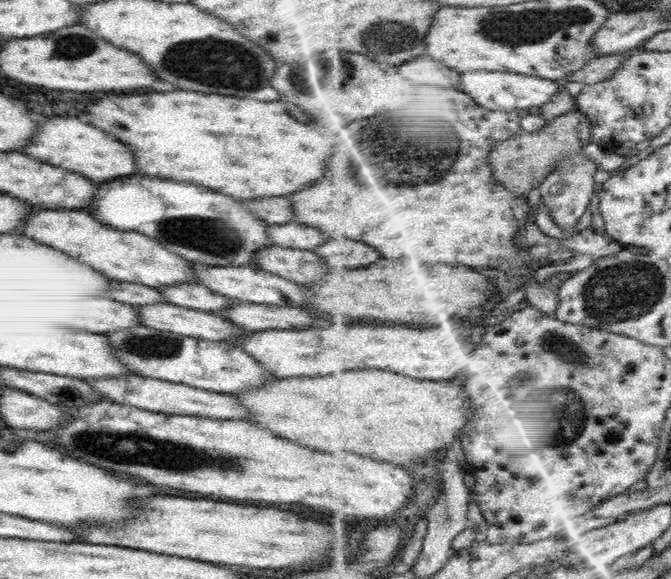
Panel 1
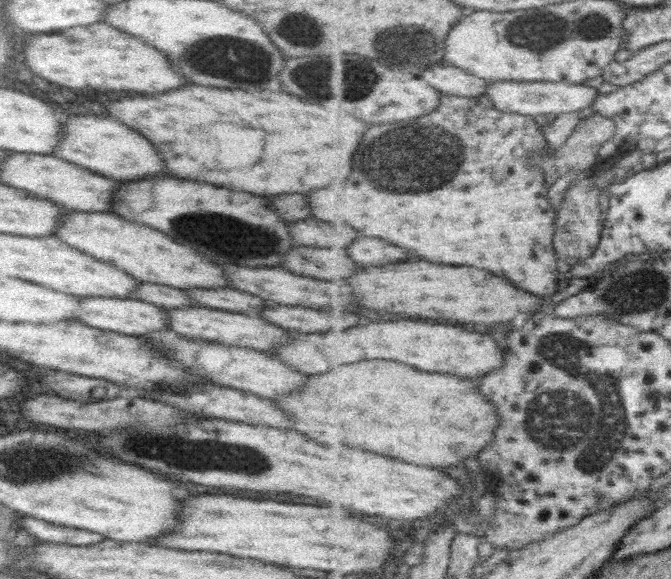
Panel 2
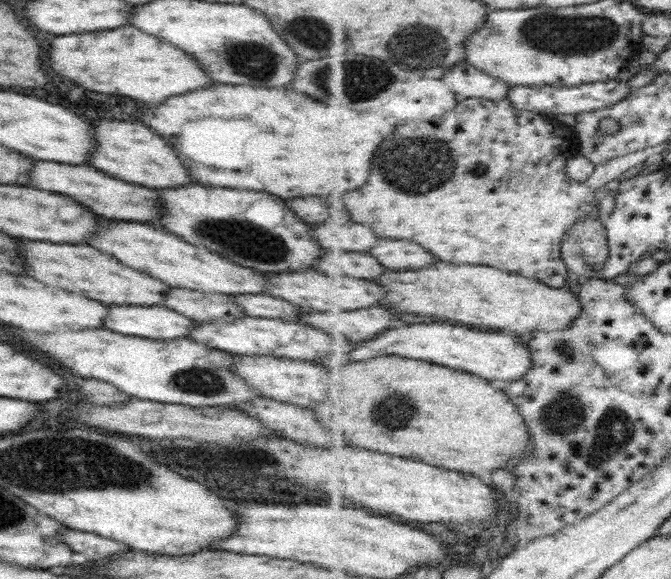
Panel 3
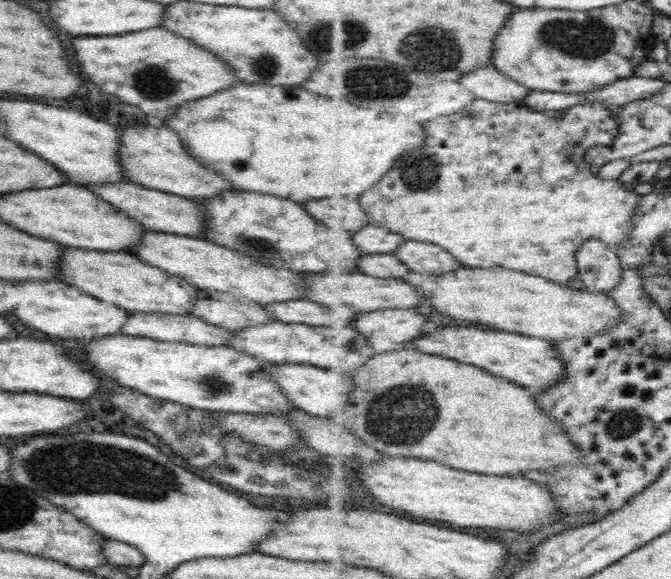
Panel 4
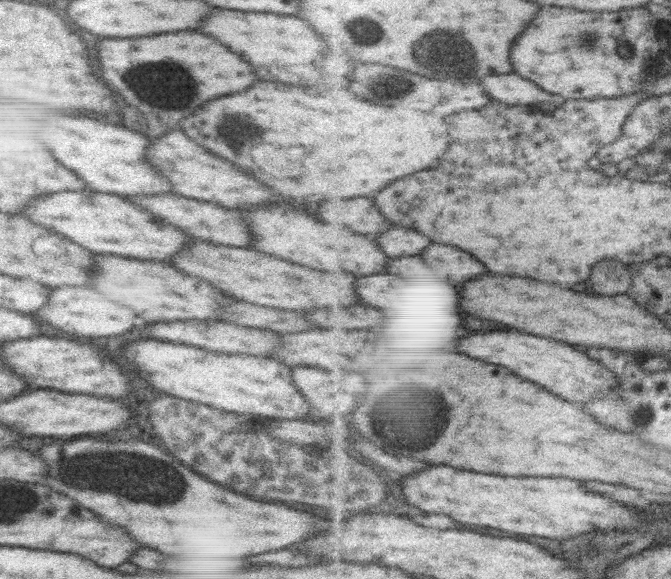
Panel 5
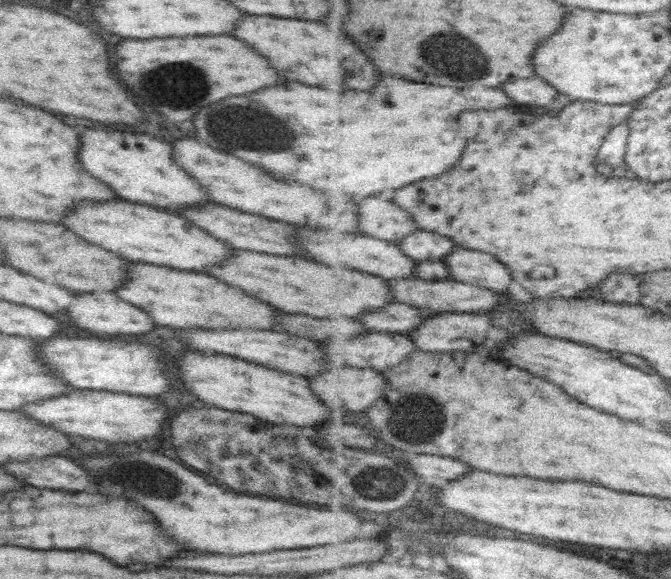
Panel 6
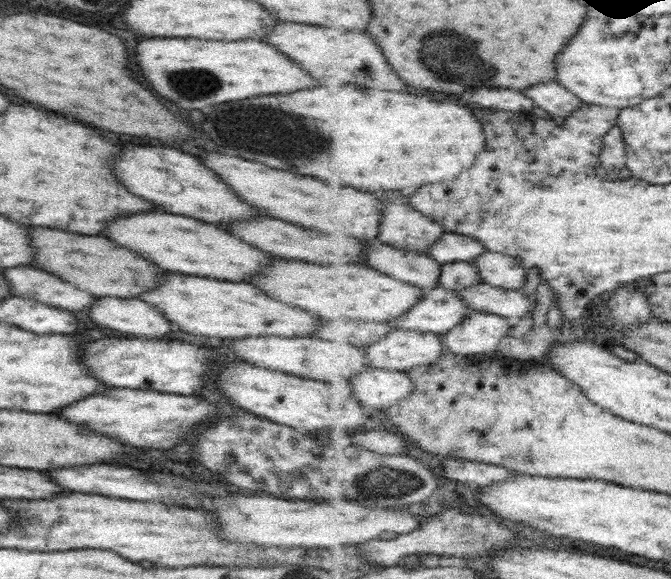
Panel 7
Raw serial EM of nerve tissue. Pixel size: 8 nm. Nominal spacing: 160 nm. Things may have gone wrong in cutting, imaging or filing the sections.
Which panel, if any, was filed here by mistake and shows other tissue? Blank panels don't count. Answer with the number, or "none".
none

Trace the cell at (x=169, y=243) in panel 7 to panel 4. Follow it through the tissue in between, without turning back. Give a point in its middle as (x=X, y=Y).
(x=69, y=215)

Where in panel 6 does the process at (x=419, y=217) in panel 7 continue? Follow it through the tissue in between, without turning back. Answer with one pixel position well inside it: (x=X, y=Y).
(x=385, y=220)

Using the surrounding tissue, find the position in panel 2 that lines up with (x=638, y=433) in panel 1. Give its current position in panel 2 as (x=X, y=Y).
(x=641, y=438)

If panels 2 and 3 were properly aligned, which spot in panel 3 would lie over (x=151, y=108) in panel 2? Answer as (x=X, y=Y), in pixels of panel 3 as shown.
(x=151, y=108)

